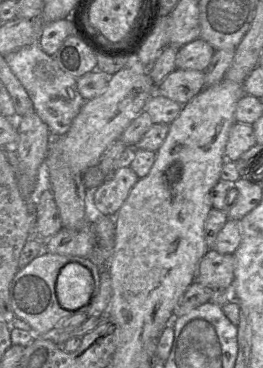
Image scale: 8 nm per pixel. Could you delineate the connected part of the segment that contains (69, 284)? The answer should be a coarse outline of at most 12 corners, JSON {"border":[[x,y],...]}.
{"border":[[78,262],[62,267],[56,296],[66,310],[91,298],[94,279]]}

